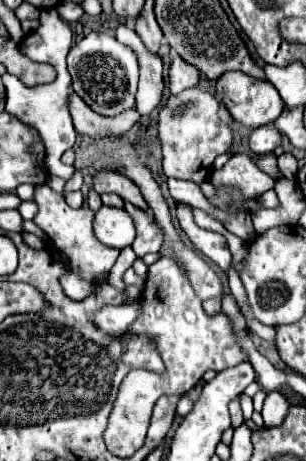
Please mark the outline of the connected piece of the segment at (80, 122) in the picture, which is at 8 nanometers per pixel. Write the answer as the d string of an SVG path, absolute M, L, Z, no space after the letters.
M77 94L71 96L71 104L69 104L71 116L73 116L73 126L79 134L89 136L89 138L109 138L109 136L121 136L125 134L141 116L139 112L127 110L117 118L105 118L97 112L93 112Z

